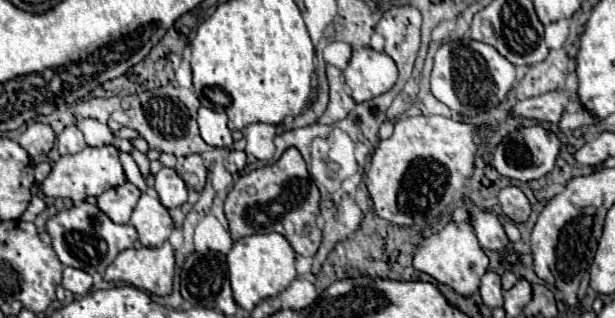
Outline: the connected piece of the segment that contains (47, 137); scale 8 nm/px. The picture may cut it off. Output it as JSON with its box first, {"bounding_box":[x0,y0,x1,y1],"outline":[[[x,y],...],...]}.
{"bounding_box":[18,122,54,158],"outline":[[[32,122],[26,132],[20,136],[18,144],[24,146],[24,150],[34,158],[36,154],[48,154],[54,146],[54,132],[48,124],[38,124]]]}

